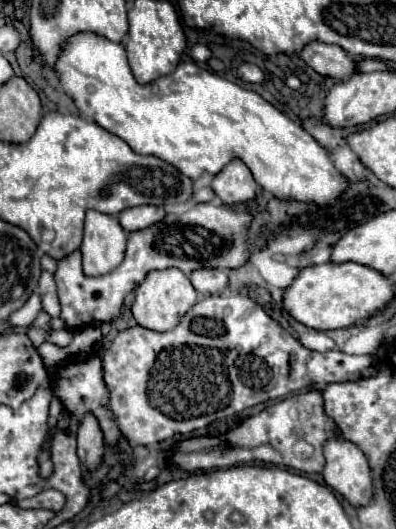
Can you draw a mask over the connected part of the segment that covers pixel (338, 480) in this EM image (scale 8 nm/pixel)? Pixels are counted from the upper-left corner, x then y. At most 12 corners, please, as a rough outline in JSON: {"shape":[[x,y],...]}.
{"shape":[[338,435],[324,443],[326,485],[366,505],[372,475],[362,449]]}

